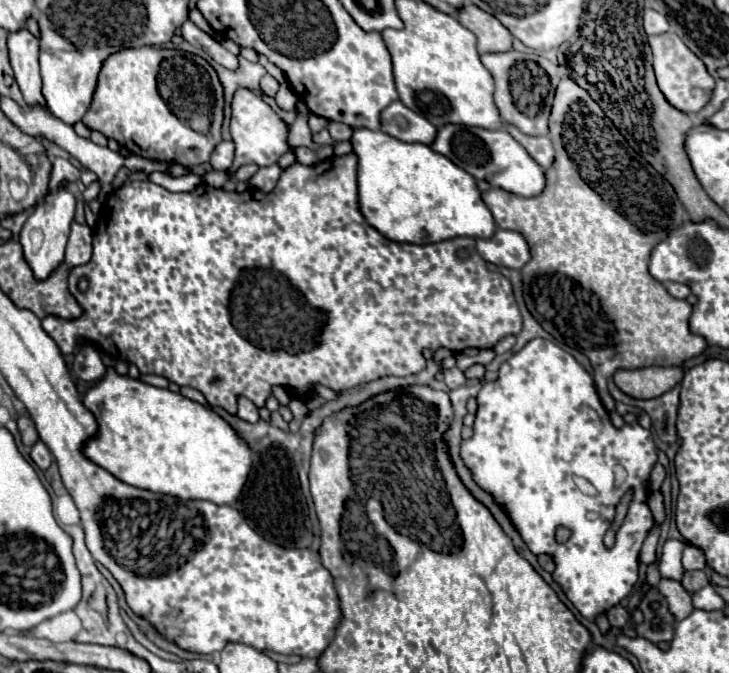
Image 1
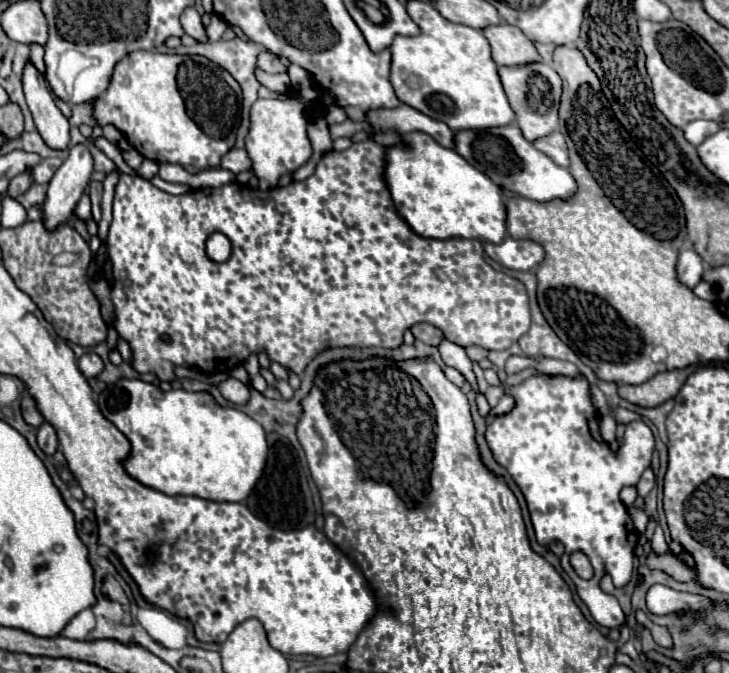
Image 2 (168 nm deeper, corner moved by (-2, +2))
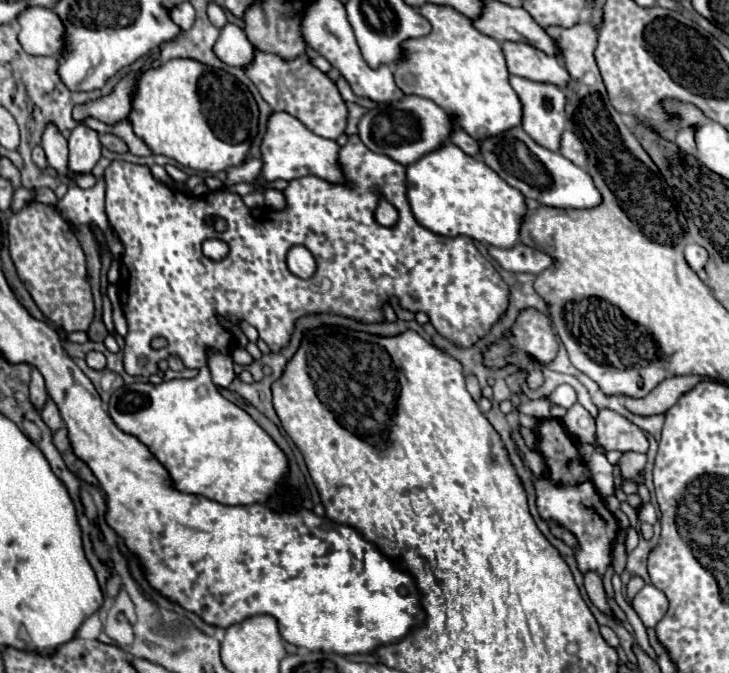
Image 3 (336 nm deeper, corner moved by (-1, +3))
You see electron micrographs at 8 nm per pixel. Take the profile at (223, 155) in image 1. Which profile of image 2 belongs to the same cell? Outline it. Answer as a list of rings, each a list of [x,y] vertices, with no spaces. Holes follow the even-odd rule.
[[[232,149],[232,151],[228,151],[228,153],[222,157],[222,169],[232,171],[234,175],[244,173],[244,171],[250,171],[252,165],[250,165],[248,153],[246,153],[244,149]]]

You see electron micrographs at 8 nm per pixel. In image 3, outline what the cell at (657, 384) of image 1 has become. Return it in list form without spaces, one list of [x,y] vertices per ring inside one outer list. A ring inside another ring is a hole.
[[[689,374],[689,376],[673,376],[673,378],[665,378],[657,388],[653,388],[645,398],[631,398],[625,396],[625,408],[633,414],[641,414],[641,416],[651,416],[651,414],[663,414],[667,412],[681,394],[685,394],[687,390],[691,390],[697,382],[701,380],[701,376],[697,374]]]

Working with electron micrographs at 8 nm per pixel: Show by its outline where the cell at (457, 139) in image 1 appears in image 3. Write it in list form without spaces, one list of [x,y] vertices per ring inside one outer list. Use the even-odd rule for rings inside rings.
[[[521,126],[481,140],[479,156],[509,186],[517,188],[525,198],[537,200],[539,204],[555,208],[593,208],[601,204],[601,194],[583,168],[565,160],[559,152],[551,152],[535,144]]]

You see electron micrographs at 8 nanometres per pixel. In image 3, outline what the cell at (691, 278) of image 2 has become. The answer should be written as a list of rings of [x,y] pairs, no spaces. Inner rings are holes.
[[[689,244],[685,246],[685,260],[695,272],[699,272],[707,262],[707,252],[699,244]]]

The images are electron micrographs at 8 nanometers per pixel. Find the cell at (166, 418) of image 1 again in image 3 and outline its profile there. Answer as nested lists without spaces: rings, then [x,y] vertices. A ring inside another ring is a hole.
[[[201,368],[191,380],[167,380],[157,386],[135,382],[117,388],[109,398],[109,416],[127,434],[139,438],[149,452],[165,466],[175,490],[199,494],[221,504],[255,504],[265,502],[277,480],[287,472],[287,458],[271,436],[239,406],[221,396],[211,380],[209,368]]]

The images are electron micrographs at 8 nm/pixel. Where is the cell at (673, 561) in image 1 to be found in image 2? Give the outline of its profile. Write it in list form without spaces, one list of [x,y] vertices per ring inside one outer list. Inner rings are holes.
[[[656,525],[656,531],[654,531],[654,537],[652,537],[652,549],[656,551],[656,553],[670,553],[670,549],[668,549],[668,543],[664,541],[664,533],[662,533],[662,529],[660,529],[660,525]]]

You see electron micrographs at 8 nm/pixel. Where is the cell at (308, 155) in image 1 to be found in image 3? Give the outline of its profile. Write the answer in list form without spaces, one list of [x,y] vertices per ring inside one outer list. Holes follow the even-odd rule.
[[[271,112],[267,118],[265,136],[261,140],[261,160],[263,160],[261,178],[265,182],[275,182],[279,178],[295,180],[313,174],[323,180],[343,184],[345,180],[337,164],[337,152],[339,144],[335,140],[327,140],[313,134],[307,126],[303,126],[295,116],[287,112]]]

